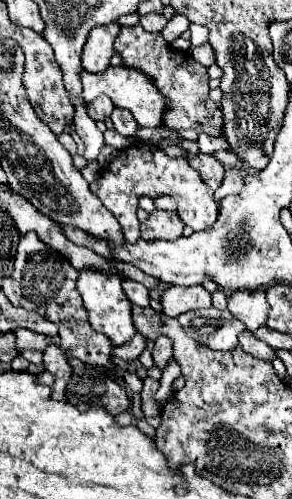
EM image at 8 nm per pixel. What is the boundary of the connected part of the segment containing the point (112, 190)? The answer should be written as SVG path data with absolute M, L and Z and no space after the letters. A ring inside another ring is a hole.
M136 143L136 145L130 145L128 149L118 151L118 155L104 167L102 177L90 183L90 189L102 199L106 209L110 209L110 213L118 219L126 243L134 243L140 238L140 222L136 209L142 197L156 199L162 195L170 195L178 203L178 215L194 231L210 229L210 225L216 221L216 215L218 215L218 205L212 197L212 191L206 187L200 175L188 165L186 159L182 157L170 159L162 151L162 145Z

